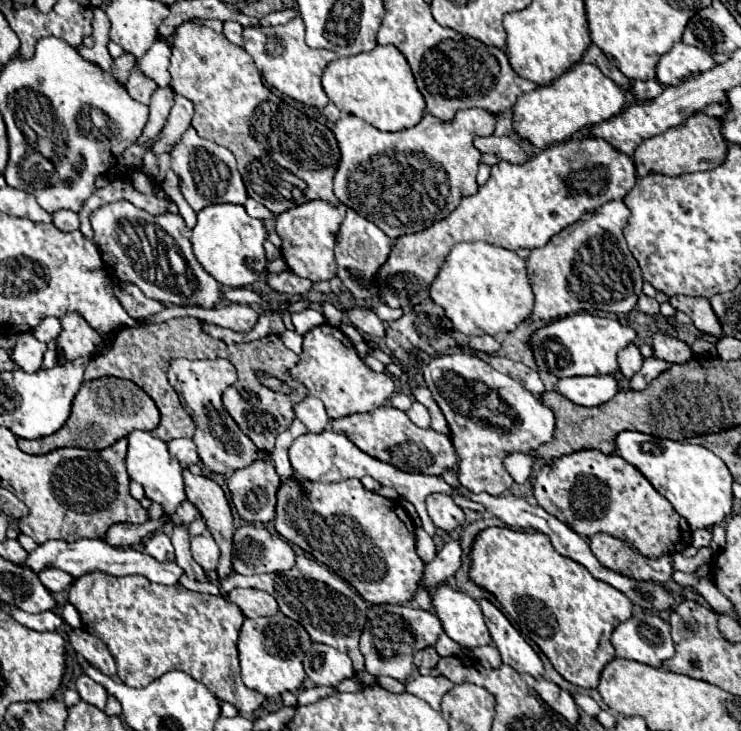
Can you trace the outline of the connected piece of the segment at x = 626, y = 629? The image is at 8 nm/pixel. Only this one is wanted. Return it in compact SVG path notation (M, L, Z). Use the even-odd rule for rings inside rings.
M654 613L632 615L628 621L620 623L612 633L612 645L616 657L640 661L652 667L660 667L662 661L674 655L670 625Z

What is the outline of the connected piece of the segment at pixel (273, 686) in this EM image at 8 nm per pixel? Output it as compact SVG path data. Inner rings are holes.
M280 611L272 617L246 619L238 635L238 655L244 685L266 697L278 697L284 691L298 691L302 687L302 681L306 679L302 659L310 645L312 639L306 633L306 629Z

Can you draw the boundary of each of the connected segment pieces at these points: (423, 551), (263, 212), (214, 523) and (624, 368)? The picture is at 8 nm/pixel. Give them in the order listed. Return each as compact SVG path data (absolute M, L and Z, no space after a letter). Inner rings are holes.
M422 527L416 529L416 549L418 549L418 555L420 555L420 559L422 559L424 563L432 561L434 555L436 555L434 541L432 541L432 537L430 537Z
M248 199L248 203L244 205L246 207L246 211L248 211L248 215L250 217L256 217L256 219L272 219L274 217L274 213L272 211L268 211L262 203L258 203L258 201L254 201L254 199Z
M184 469L184 493L186 499L200 511L208 531L222 549L218 575L220 579L226 579L232 573L232 535L234 535L232 511L226 501L226 495L218 483L204 475L196 477L188 469Z
M636 345L636 347L626 347L626 349L622 349L622 351L618 353L618 365L620 365L620 371L622 371L628 379L630 379L634 373L640 371L642 361L644 361L644 357L642 357L638 345Z

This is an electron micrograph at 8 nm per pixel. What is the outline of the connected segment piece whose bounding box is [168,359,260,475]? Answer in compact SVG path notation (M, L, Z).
M174 359L168 369L168 381L176 389L176 393L184 397L184 403L196 423L194 443L206 469L224 475L228 471L248 467L250 463L260 459L260 451L256 449L256 445L240 431L240 427L222 407L220 399L222 391L232 383L236 383L236 369L228 359L212 359L212 361Z

